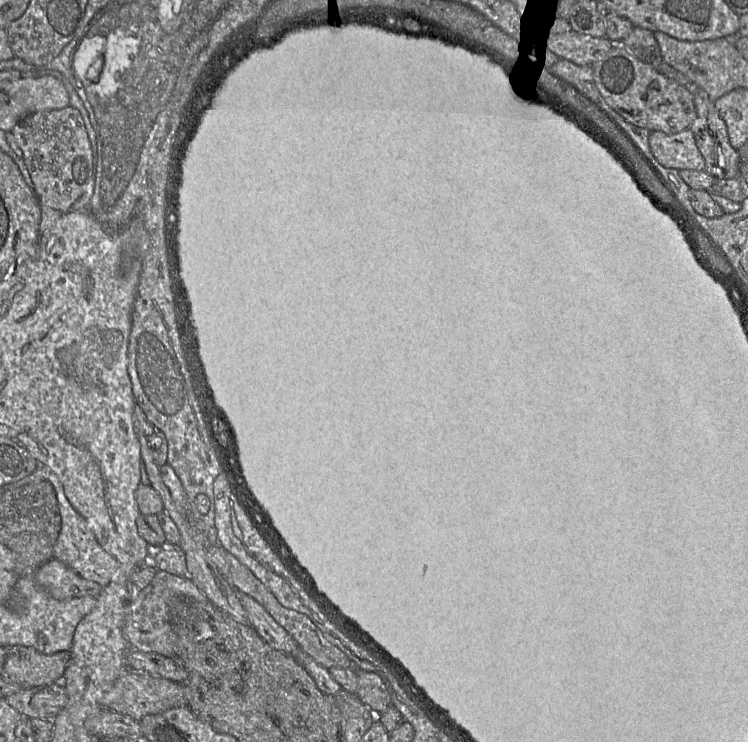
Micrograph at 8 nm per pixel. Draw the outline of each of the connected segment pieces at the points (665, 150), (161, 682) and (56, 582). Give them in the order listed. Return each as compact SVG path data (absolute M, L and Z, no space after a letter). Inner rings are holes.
M690 129L676 134L652 131L650 147L661 165L677 170L705 170L706 163Z
M126 668L114 683L112 689L101 699L103 708L131 716L140 721L149 714L158 714L170 708L187 706L183 683L177 683L144 671Z
M55 558L39 567L34 573L34 578L43 590L61 601L83 596L98 597L103 590L98 583L82 578Z

